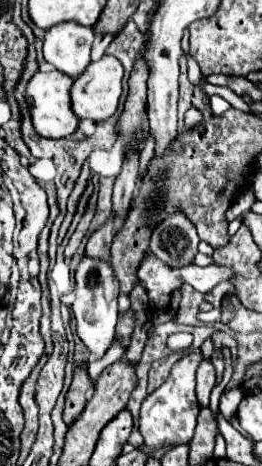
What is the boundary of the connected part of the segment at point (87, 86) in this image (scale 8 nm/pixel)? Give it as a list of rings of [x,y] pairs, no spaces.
[[[112,55],[92,61],[70,89],[76,117],[96,123],[112,117],[122,95],[122,75],[124,69]]]

